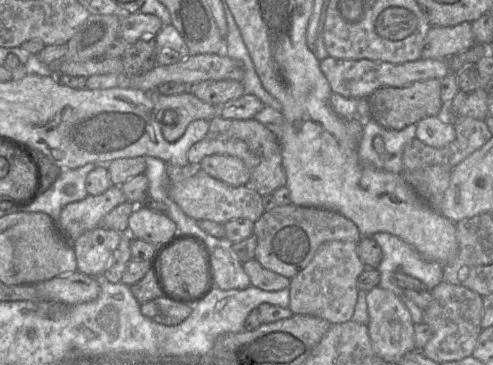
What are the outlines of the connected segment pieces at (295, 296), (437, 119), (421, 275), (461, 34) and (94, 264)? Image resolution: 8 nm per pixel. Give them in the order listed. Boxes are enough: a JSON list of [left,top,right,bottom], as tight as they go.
[[289,240,366,324],[415,113,456,148],[371,232,443,324],[421,22,476,59],[72,226,120,276]]

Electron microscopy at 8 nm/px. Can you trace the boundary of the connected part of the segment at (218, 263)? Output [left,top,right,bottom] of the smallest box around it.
[212,244,250,290]

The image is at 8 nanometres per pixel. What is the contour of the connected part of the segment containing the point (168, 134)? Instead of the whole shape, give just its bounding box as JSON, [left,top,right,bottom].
[149,91,215,142]

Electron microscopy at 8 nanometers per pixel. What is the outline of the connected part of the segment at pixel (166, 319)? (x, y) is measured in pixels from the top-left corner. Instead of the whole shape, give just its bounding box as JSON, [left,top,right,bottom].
[140,296,193,326]

